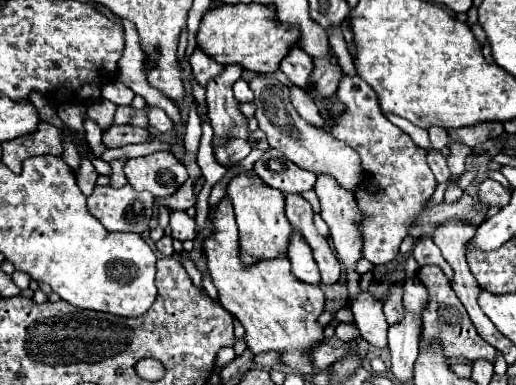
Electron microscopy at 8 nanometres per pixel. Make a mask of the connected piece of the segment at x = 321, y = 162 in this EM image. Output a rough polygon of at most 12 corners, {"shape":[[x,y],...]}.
{"shape":[[250,82],[256,120],[270,148],[354,192],[360,158],[326,130],[308,126],[290,86]]}

